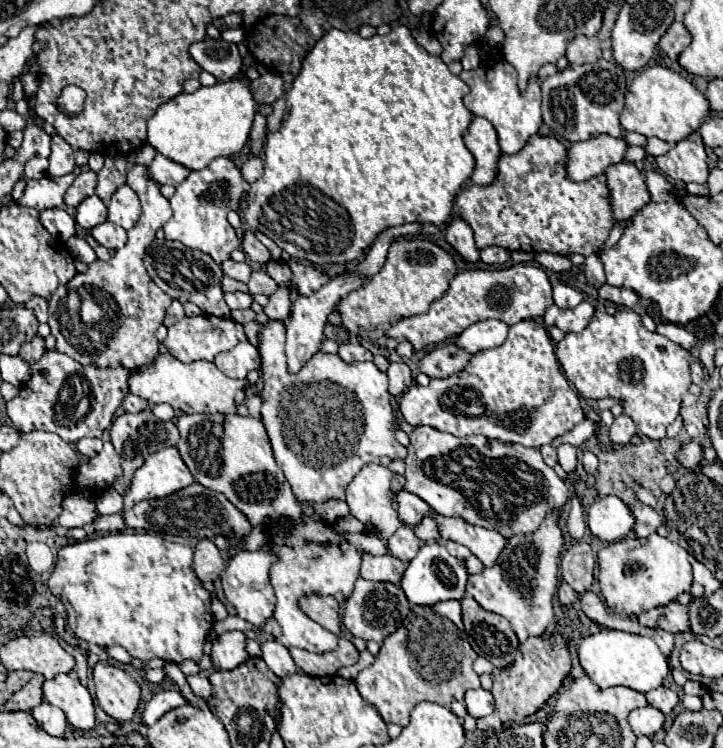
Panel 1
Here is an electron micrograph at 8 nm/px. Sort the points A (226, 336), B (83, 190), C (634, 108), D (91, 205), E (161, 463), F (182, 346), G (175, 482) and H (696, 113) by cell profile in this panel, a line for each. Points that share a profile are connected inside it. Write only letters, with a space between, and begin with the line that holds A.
A F
B
C H
D
E G

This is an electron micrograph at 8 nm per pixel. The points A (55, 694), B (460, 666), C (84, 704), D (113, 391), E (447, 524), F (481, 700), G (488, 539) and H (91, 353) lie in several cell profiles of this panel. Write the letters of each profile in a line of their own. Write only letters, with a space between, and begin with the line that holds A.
A C
B
D
E G
F
H

